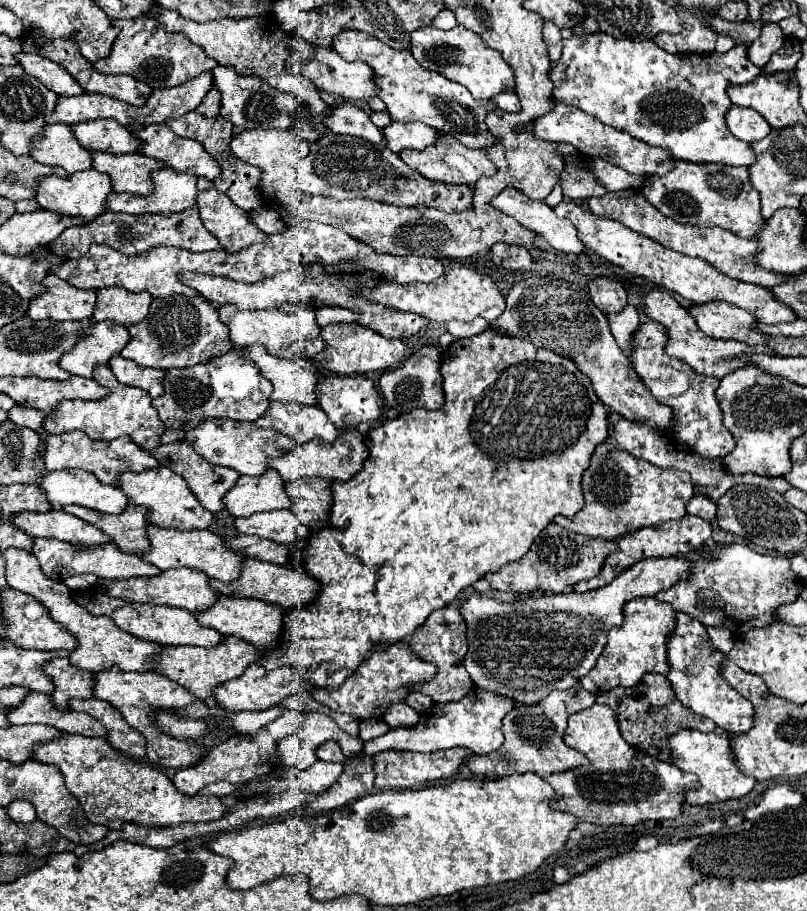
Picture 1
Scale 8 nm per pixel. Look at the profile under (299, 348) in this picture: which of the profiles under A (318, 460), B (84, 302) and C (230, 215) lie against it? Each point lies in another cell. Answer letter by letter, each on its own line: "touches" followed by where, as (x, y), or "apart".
A: apart
B: apart
C: apart

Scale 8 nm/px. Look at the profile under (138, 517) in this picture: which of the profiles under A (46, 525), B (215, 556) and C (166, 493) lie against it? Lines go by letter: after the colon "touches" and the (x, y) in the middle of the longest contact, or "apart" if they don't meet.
A: touches (89, 523)
B: touches (149, 540)
C: touches (148, 511)

